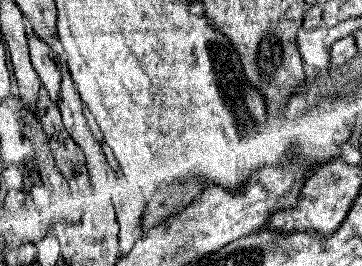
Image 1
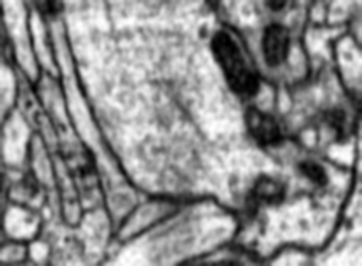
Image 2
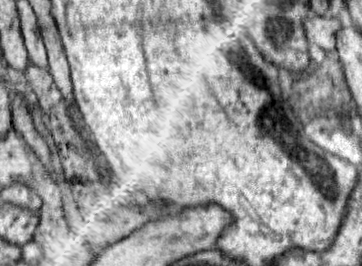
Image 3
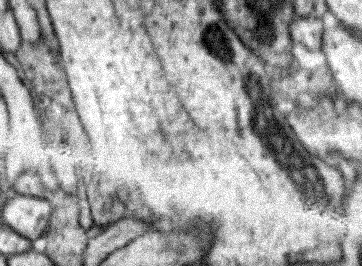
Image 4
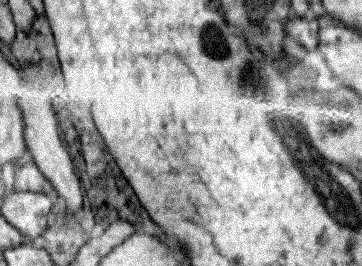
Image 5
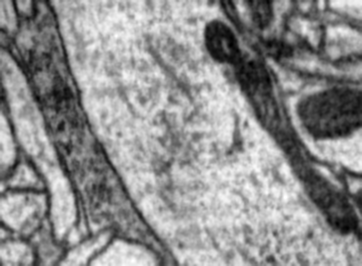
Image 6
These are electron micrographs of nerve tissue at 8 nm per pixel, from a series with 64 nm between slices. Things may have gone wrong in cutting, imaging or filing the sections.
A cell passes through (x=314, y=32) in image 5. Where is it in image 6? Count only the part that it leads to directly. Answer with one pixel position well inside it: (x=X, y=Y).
(x=310, y=31)

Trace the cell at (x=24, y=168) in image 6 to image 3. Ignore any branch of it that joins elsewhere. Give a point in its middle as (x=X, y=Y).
(x=16, y=193)

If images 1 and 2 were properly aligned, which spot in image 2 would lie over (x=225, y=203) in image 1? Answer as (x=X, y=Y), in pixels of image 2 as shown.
(x=219, y=205)

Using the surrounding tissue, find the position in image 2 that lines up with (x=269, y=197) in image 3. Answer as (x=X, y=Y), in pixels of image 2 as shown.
(x=264, y=203)

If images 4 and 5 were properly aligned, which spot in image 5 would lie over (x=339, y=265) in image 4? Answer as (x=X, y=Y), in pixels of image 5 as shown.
(x=339, y=263)

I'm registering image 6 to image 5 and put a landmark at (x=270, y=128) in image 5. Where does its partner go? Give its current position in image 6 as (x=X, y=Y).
(x=262, y=129)

